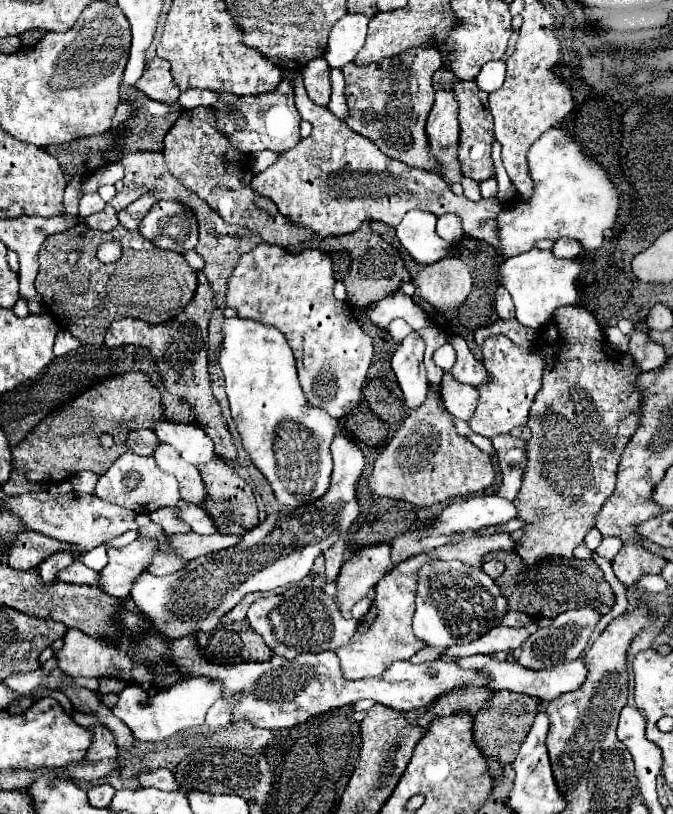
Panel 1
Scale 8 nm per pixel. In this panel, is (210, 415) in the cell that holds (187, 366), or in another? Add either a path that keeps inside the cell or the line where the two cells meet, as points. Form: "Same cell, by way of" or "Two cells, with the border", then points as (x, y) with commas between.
Same cell, by way of (193, 390), (204, 401), (207, 412)

